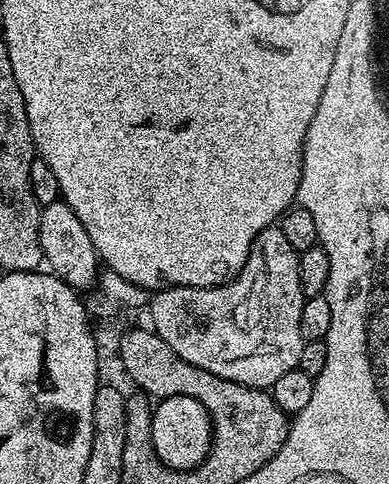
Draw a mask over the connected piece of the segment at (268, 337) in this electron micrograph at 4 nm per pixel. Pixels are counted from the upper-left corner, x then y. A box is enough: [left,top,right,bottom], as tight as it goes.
[149,225,304,388]

